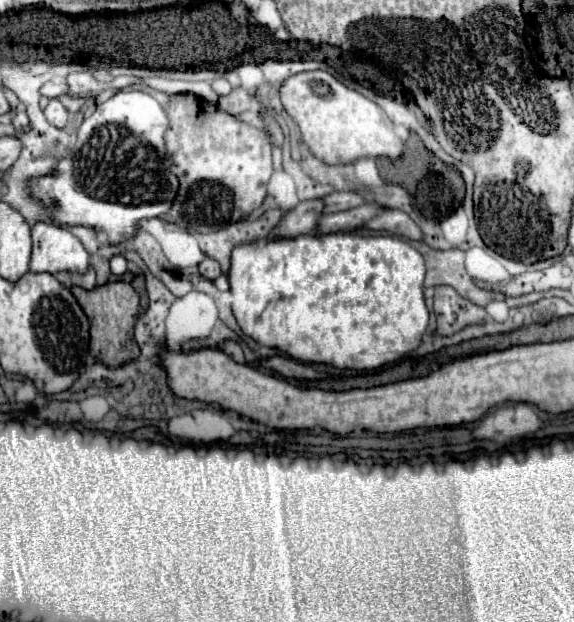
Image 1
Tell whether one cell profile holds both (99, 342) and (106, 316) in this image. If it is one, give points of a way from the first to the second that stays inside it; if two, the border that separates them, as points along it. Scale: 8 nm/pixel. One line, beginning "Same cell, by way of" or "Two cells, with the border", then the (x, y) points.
Same cell, by way of (109, 329)

